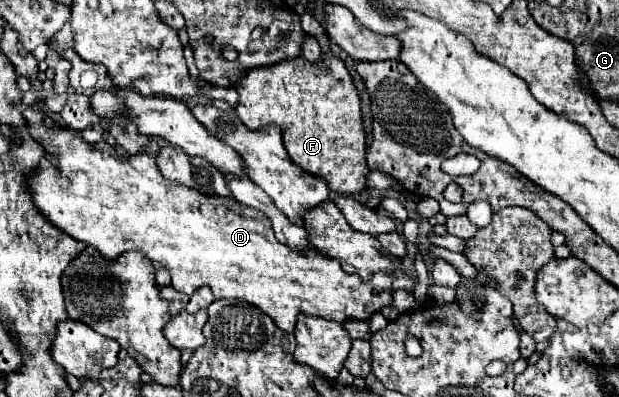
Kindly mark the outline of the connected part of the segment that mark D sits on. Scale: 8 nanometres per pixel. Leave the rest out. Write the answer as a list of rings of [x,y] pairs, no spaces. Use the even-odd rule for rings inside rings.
[[[34,107],[25,108],[23,115],[33,127],[30,134],[35,140],[42,142],[47,138],[59,147],[70,144],[70,147],[56,151],[58,155],[56,171],[52,163],[42,159],[40,169],[28,177],[30,193],[36,207],[56,227],[72,235],[76,241],[96,247],[106,259],[116,259],[122,251],[128,249],[140,249],[150,261],[160,263],[164,269],[168,269],[172,277],[172,287],[176,291],[192,295],[196,289],[206,285],[214,291],[216,299],[218,297],[240,299],[258,307],[286,333],[294,331],[298,313],[322,317],[342,325],[350,319],[368,321],[374,313],[380,313],[382,307],[392,305],[394,275],[374,273],[366,281],[360,275],[346,273],[340,267],[340,263],[330,257],[318,253],[302,255],[274,237],[270,219],[266,219],[262,211],[250,211],[250,207],[242,207],[240,203],[234,203],[234,199],[230,197],[216,197],[216,195],[208,197],[190,187],[182,187],[180,183],[162,179],[156,159],[152,155],[140,153],[122,159],[116,157],[112,147],[106,143],[90,145],[76,132],[56,129],[55,124],[49,122],[45,114]],[[42,122],[47,127],[45,137],[41,135],[41,130],[35,128]]]

